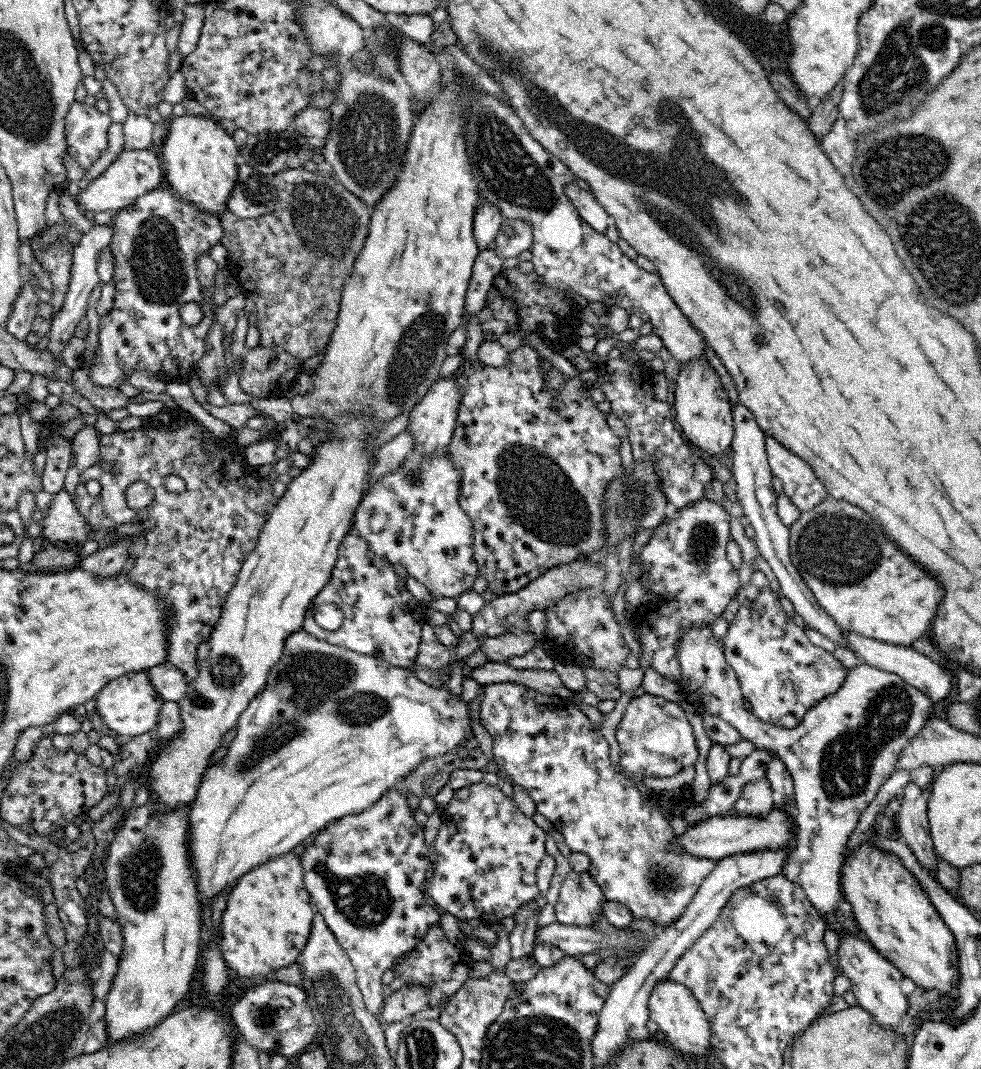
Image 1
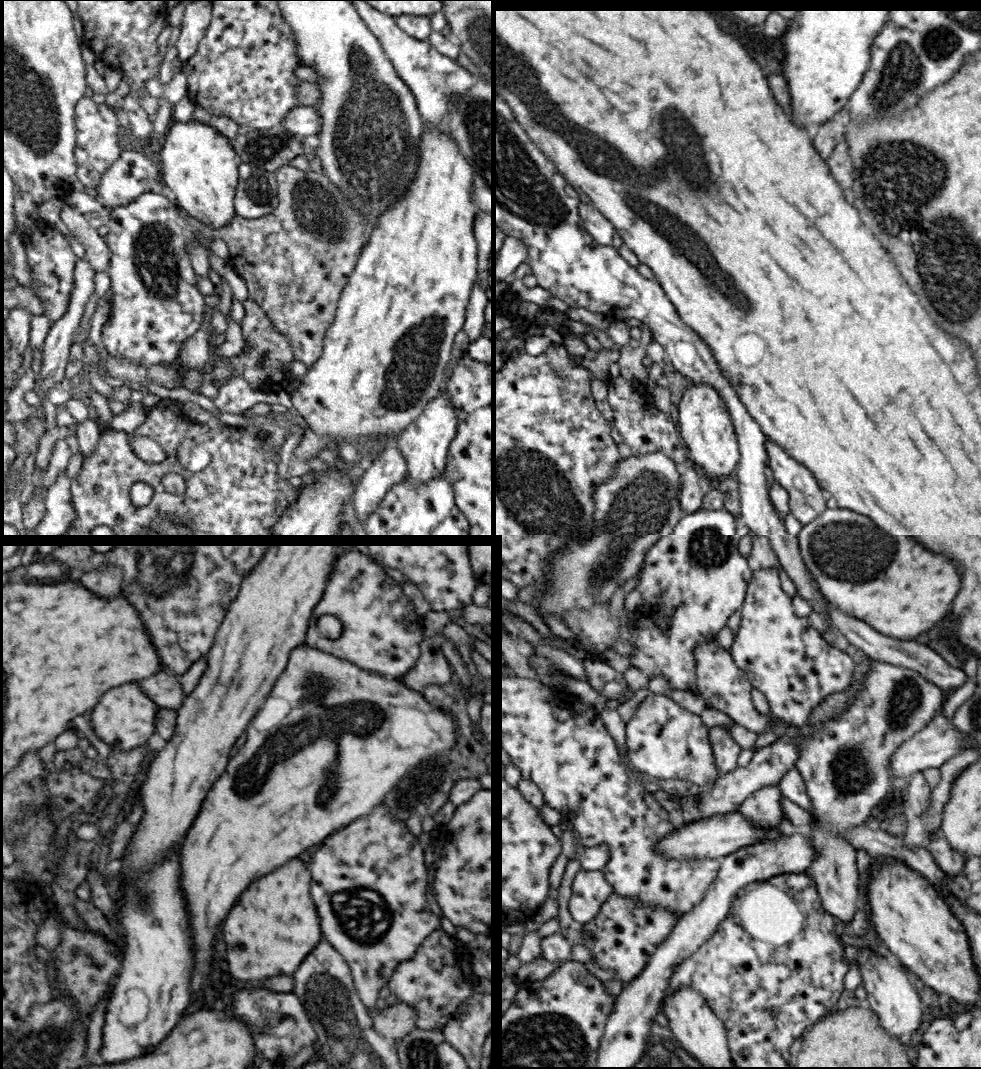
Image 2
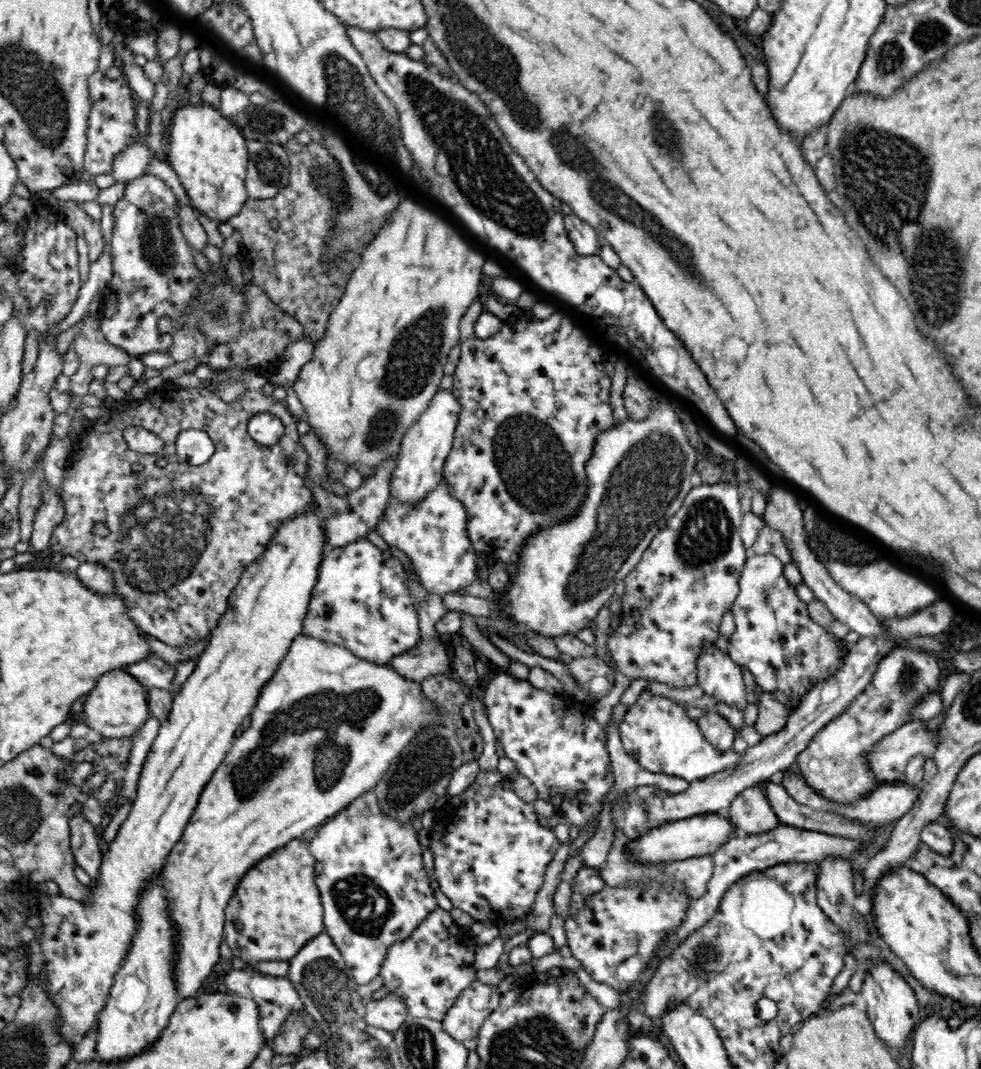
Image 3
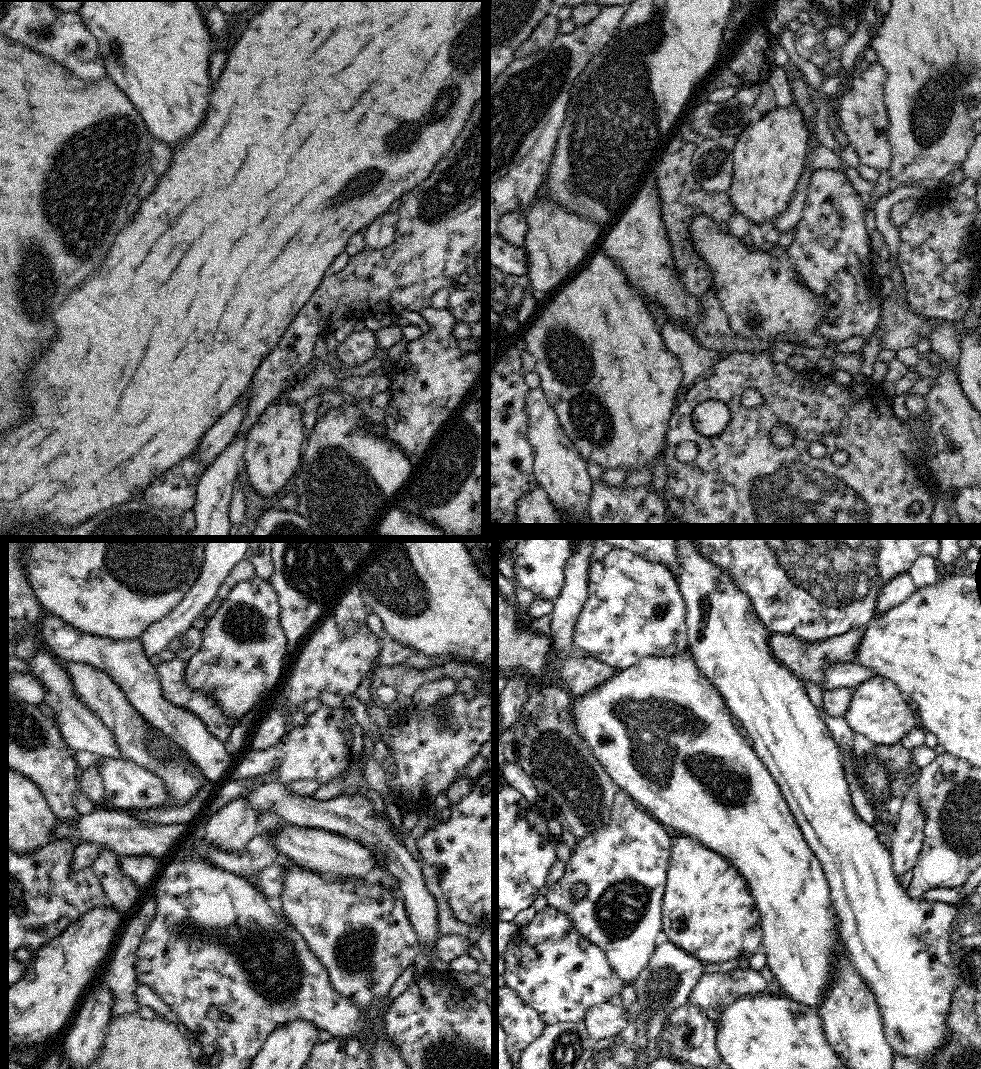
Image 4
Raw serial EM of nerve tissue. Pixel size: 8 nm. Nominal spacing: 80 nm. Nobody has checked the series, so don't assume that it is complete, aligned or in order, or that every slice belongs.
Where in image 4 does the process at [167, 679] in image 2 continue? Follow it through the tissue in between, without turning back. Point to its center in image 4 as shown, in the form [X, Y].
[850, 675]

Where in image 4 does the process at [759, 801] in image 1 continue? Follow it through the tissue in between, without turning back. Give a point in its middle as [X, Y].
[237, 824]

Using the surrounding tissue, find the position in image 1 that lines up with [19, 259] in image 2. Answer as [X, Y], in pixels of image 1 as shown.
[16, 258]

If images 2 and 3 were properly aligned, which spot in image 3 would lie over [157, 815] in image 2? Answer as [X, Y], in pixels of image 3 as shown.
[156, 801]

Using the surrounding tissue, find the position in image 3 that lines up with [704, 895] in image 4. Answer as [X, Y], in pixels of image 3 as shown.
[282, 891]

